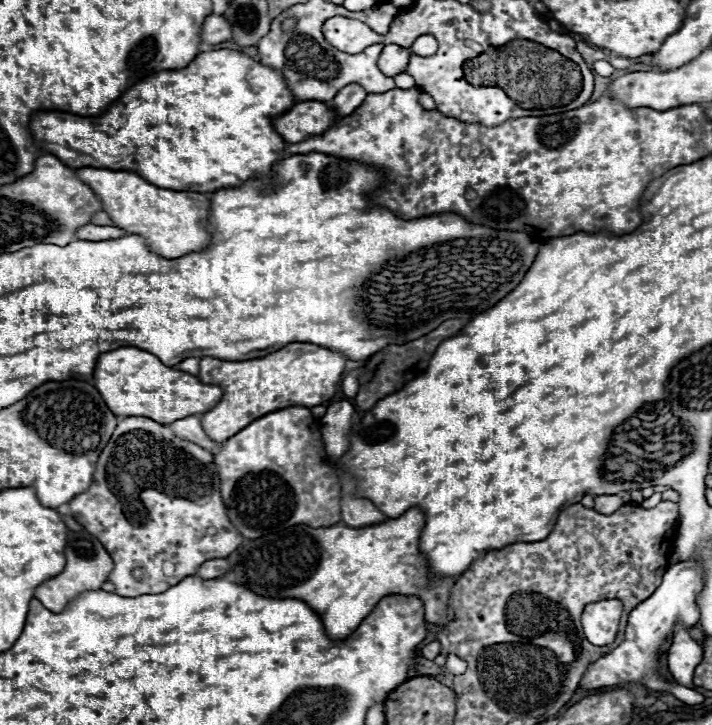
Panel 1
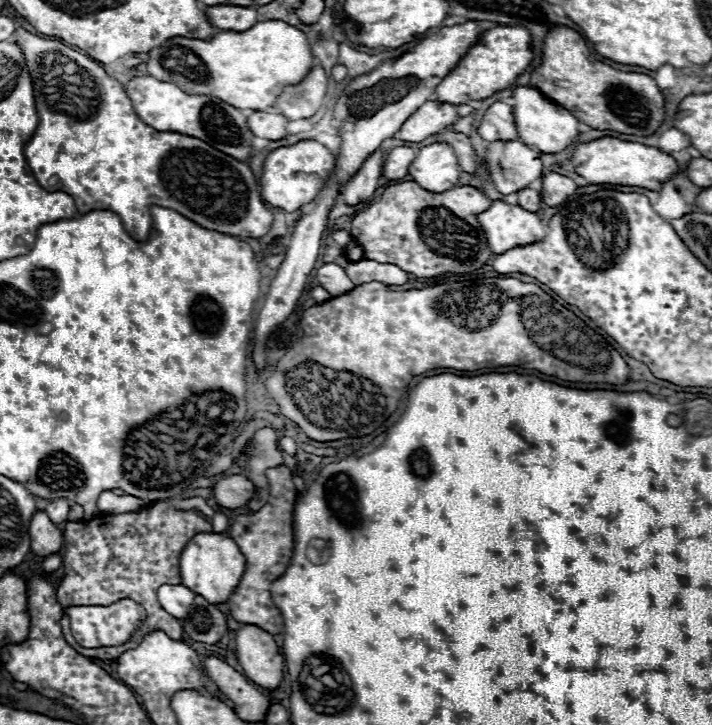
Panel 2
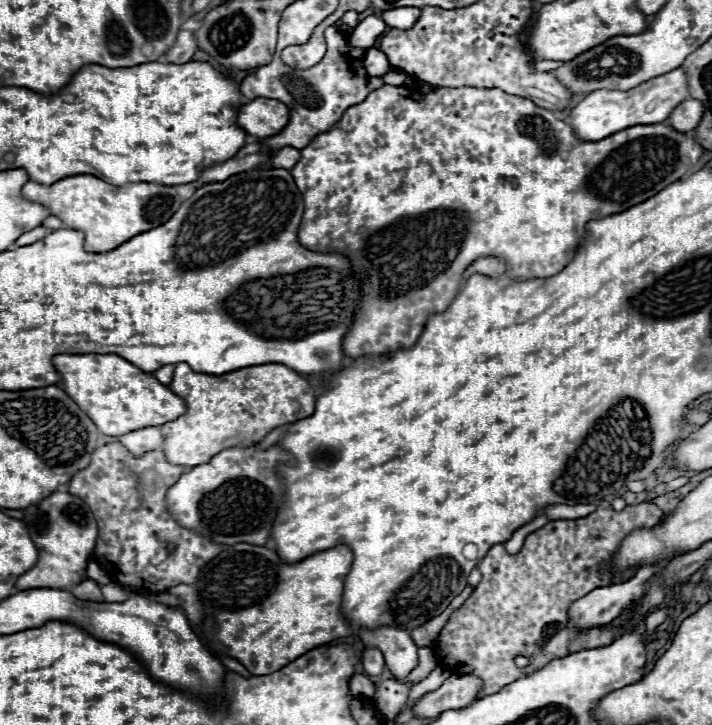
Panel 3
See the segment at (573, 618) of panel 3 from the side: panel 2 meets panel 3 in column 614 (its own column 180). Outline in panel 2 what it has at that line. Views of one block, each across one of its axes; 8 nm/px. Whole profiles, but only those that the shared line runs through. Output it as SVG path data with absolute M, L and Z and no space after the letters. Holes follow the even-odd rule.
M164 584L158 590L158 602L166 612L170 612L174 618L186 618L188 608L194 600L194 592L182 584Z

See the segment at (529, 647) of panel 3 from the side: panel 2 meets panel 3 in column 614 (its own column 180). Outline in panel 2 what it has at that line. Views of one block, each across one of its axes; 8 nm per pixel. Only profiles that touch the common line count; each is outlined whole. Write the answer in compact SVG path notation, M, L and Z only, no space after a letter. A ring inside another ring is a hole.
M166 502L150 504L138 512L124 512L124 514L100 514L92 520L80 520L80 522L66 522L64 526L64 580L56 592L58 602L64 608L70 606L106 606L114 604L120 598L130 598L138 602L146 612L146 620L138 626L132 640L128 640L122 646L116 648L84 648L76 644L70 632L70 618L64 616L60 620L62 634L66 642L88 658L100 658L104 662L116 660L124 650L138 646L138 642L144 638L150 630L162 630L174 640L182 640L182 626L178 618L168 614L158 604L158 588L162 584L180 584L180 570L178 570L178 558L182 548L188 544L188 540L198 532L212 532L212 524L198 512L198 510L174 510Z

